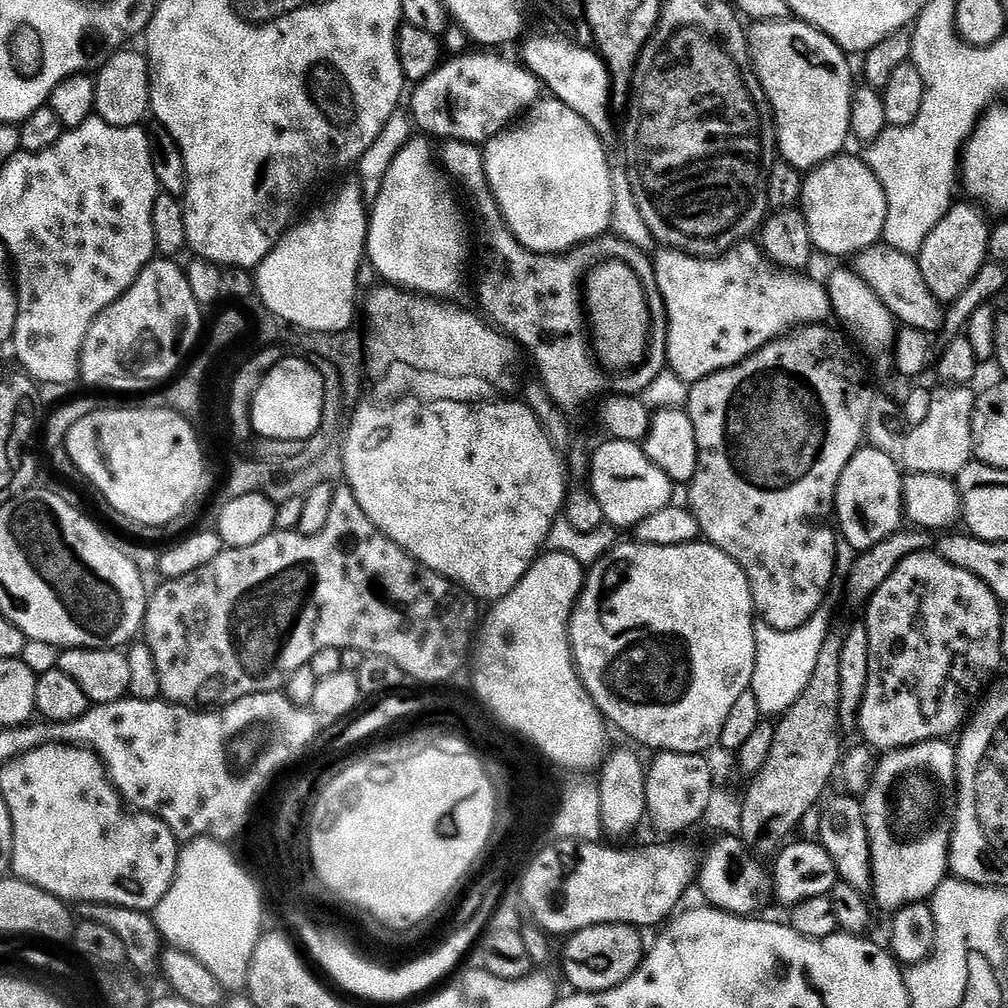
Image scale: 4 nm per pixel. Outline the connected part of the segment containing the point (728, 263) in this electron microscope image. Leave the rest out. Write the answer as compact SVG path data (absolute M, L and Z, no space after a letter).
M741 242L717 258L693 258L682 252L660 250L654 256L654 267L662 309L668 315L667 367L689 386L742 363L789 330L827 321L832 310L823 283L803 280L805 277L800 274L777 274L763 251L752 242Z

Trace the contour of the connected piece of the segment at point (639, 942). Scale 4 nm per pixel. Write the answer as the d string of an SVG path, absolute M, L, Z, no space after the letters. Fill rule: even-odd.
M599 924L567 937L564 948L564 976L580 994L617 988L640 969L646 955L641 929L630 924Z

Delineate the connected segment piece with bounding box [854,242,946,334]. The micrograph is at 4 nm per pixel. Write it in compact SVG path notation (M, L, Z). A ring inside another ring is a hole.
M881 242L874 248L867 248L854 260L854 271L857 276L878 294L878 298L890 310L892 319L906 328L917 328L920 332L939 333L944 326L945 305L930 294L926 278L922 278L920 262L916 256L906 256Z

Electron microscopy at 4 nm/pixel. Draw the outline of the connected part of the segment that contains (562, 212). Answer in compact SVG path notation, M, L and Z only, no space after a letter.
M544 98L528 109L523 119L483 145L488 188L519 244L537 254L563 254L611 229L614 194L610 190L610 174L613 165L608 164L604 144L602 137L586 121L576 119L570 106L555 98Z

